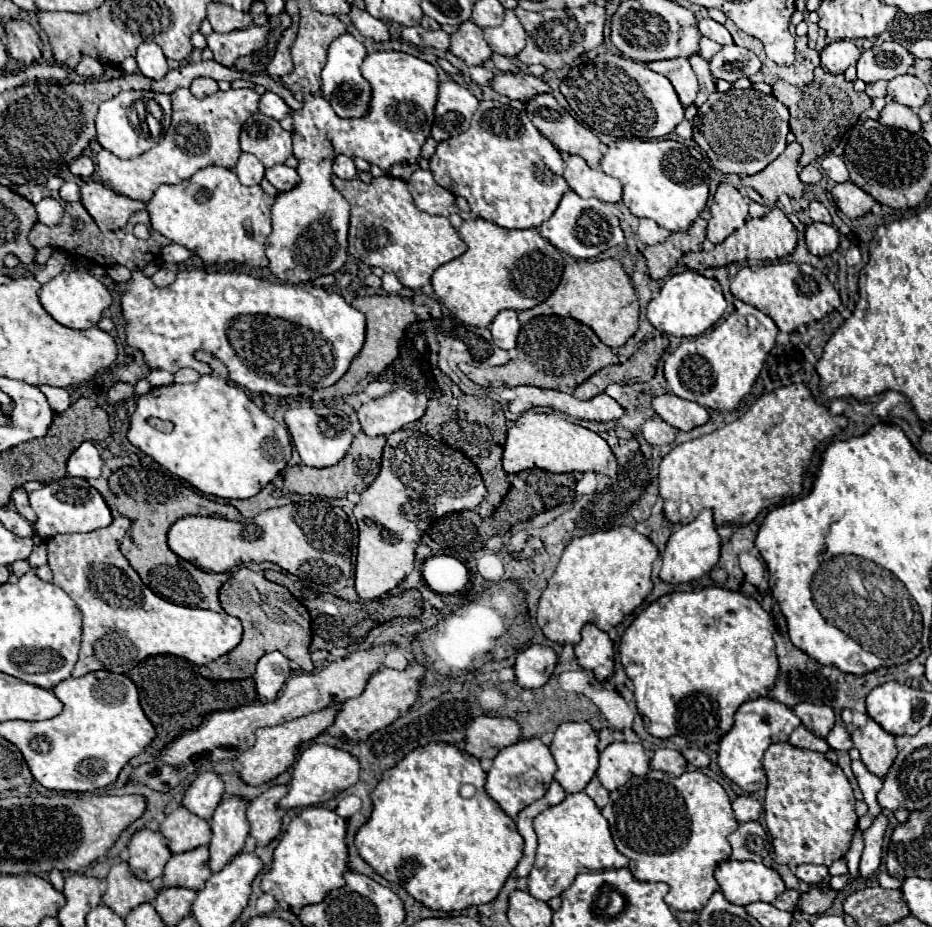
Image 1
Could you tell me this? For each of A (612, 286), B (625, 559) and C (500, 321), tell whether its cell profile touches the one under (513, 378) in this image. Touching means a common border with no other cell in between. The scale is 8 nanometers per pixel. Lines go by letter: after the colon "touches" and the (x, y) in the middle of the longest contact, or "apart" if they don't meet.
A: touches (577, 321)
B: apart
C: touches (518, 335)

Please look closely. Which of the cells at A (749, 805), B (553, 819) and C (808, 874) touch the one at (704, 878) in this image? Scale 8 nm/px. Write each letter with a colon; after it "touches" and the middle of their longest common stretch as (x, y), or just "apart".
A: touches (733, 813)
B: touches (613, 838)
C: apart

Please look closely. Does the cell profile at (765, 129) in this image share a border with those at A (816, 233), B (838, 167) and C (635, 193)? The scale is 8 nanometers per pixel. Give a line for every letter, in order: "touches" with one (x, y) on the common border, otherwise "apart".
A: apart
B: apart
C: touches (708, 159)

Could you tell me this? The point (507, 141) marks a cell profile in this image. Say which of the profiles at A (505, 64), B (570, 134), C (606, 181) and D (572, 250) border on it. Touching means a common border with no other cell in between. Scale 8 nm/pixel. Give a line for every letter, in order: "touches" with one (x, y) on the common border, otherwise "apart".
A: apart
B: touches (541, 133)
C: touches (563, 176)
D: touches (555, 209)

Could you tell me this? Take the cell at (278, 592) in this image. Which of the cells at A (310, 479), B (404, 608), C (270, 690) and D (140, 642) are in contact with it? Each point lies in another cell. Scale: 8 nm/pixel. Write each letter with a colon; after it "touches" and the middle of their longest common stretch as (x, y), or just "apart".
A: apart
B: touches (294, 598)
C: touches (268, 653)
D: touches (236, 645)

